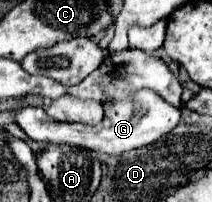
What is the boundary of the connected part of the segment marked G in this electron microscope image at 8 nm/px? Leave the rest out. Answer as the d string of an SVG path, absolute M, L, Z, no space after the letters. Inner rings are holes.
M143 90L135 92L127 102L109 102L105 104L105 118L99 126L79 126L79 124L63 124L55 122L45 114L43 108L23 108L17 116L17 124L25 130L29 138L39 142L43 148L49 144L69 144L83 146L87 150L95 150L101 154L123 154L127 150L135 150L155 142L157 138L169 134L181 120L181 110L159 98L155 92L147 90L147 98L143 98ZM135 108L141 108L141 114Z

